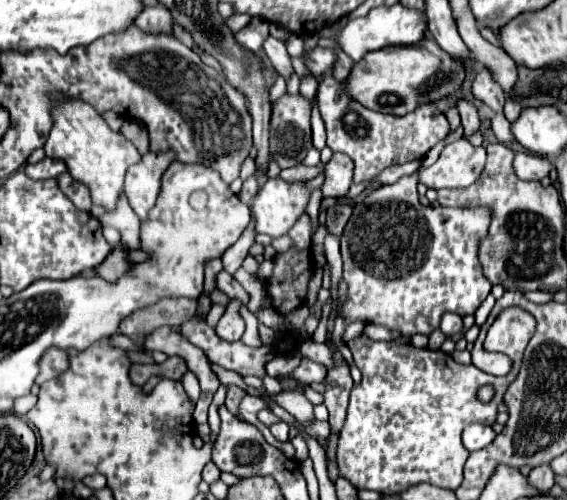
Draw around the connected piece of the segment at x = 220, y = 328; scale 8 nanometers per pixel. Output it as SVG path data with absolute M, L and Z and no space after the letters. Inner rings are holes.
M230 298L230 304L224 316L218 320L214 328L216 334L226 342L238 342L244 334L244 320L240 316L240 308L242 308L242 302L238 298Z

